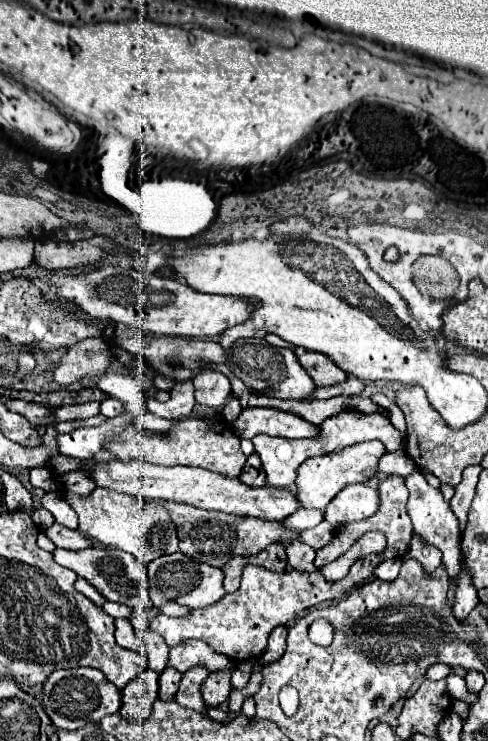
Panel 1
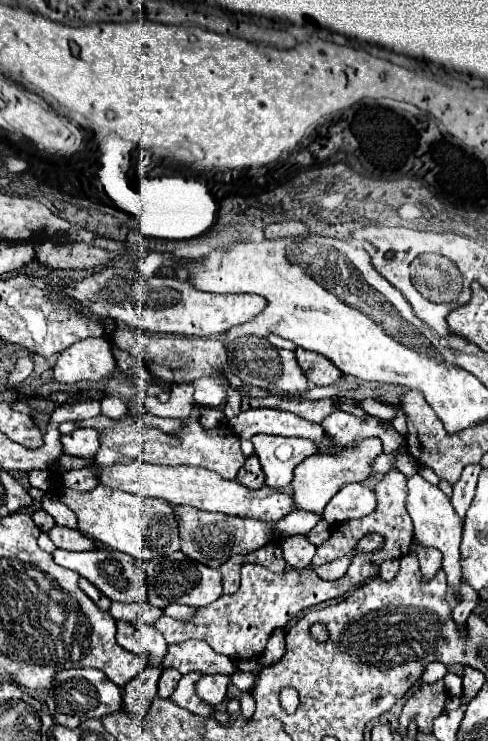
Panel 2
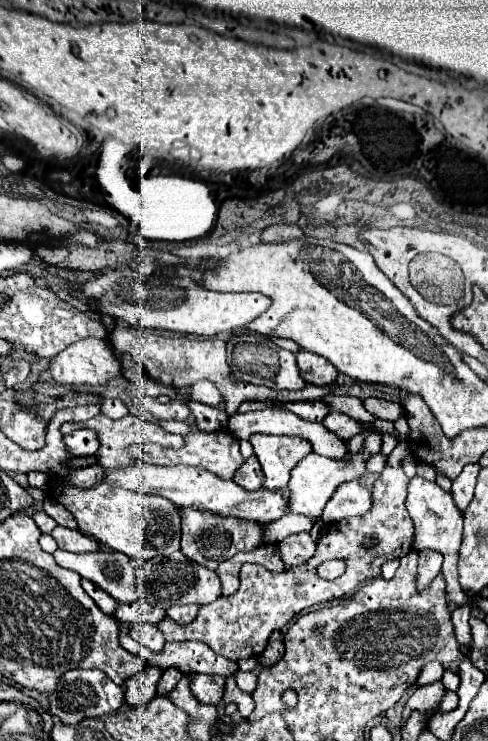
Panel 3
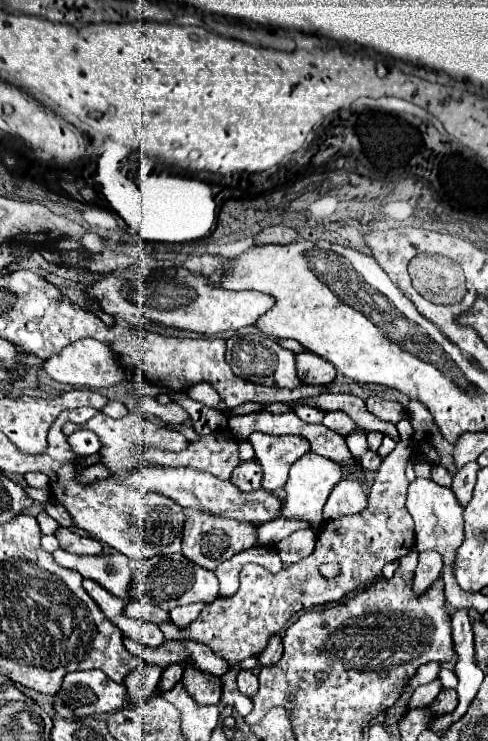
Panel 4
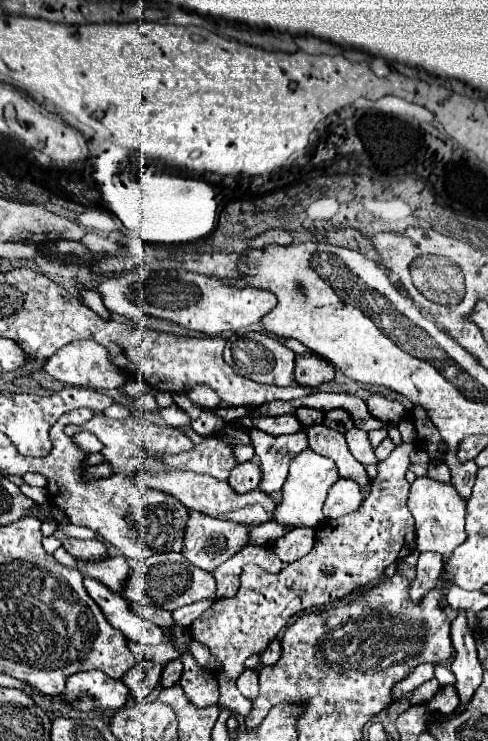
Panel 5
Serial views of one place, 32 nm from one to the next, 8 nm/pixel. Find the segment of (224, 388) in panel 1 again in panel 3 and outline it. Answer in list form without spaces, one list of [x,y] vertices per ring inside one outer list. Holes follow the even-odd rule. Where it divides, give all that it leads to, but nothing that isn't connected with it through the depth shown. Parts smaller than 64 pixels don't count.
[[[200,380],[192,384],[192,400],[206,406],[218,406],[222,402],[222,394],[212,380]]]

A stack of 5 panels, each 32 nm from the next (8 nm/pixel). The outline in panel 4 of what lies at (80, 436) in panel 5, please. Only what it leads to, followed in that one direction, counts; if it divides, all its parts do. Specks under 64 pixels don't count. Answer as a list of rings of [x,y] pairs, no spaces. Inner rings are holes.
[[[76,430],[68,436],[68,444],[72,448],[72,452],[76,452],[78,456],[90,456],[96,454],[100,450],[98,444],[98,436],[92,430]]]

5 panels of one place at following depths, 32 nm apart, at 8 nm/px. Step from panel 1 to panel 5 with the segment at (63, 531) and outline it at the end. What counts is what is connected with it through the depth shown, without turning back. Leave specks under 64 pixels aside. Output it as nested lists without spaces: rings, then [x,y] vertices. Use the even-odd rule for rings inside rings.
[[[66,538],[66,540],[62,540],[62,546],[64,546],[64,550],[68,550],[72,556],[76,556],[80,560],[100,560],[100,558],[108,556],[106,546],[96,538],[92,538],[92,540]]]

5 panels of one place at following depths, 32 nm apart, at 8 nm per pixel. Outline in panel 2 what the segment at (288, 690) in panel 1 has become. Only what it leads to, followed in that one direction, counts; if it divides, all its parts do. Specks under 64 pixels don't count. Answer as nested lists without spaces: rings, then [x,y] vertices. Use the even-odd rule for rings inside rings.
[[[284,688],[280,692],[280,702],[286,712],[296,712],[298,708],[298,692],[294,688]]]

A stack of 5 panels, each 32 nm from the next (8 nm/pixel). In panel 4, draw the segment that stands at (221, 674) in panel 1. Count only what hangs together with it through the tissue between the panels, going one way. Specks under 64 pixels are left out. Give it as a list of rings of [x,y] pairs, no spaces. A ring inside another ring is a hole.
[[[188,666],[184,670],[184,686],[190,692],[190,696],[202,706],[220,702],[220,692],[222,692],[220,676],[206,674],[206,672],[200,672],[200,670]]]

